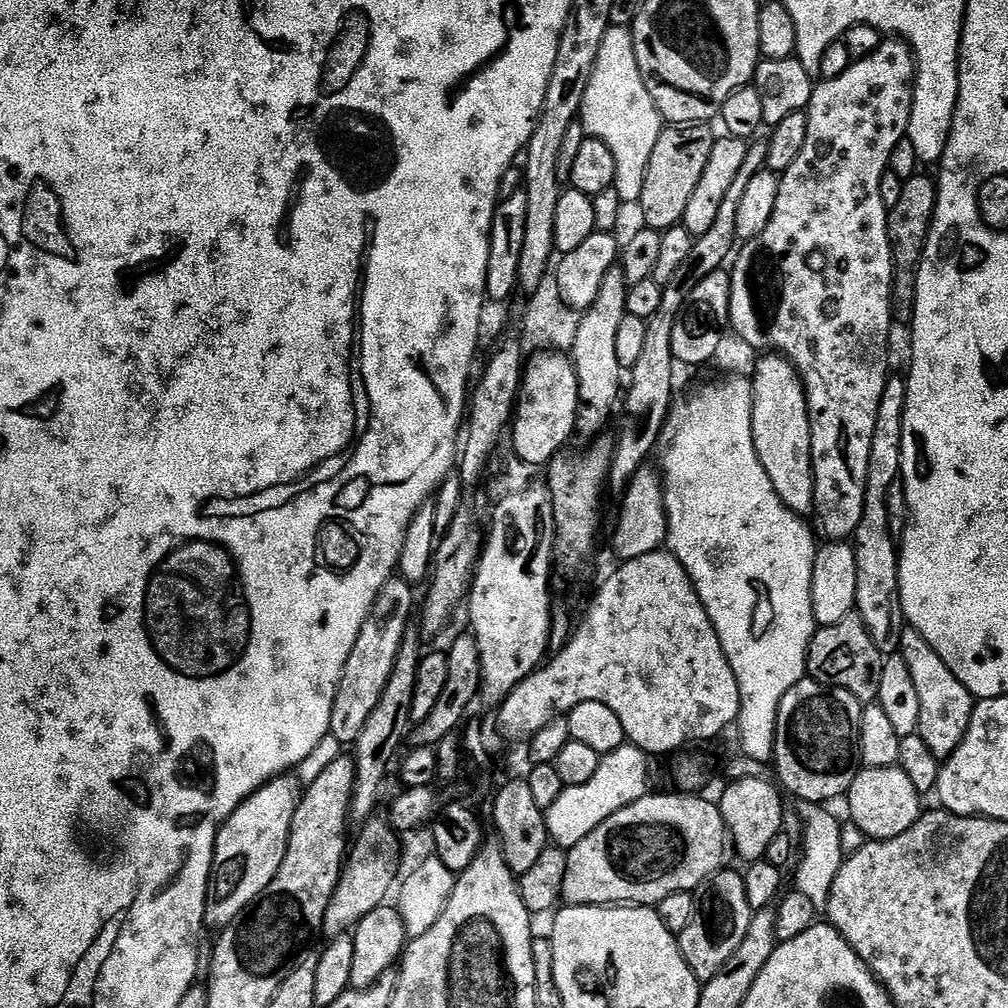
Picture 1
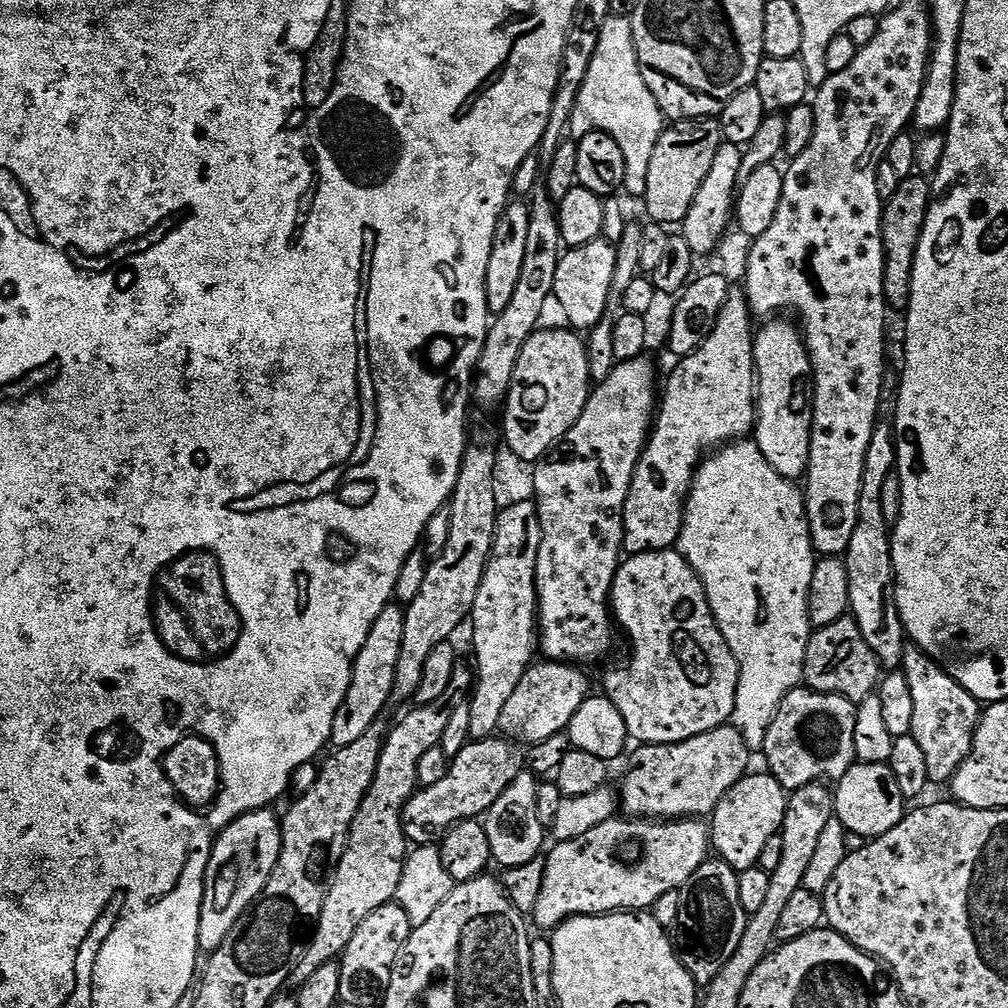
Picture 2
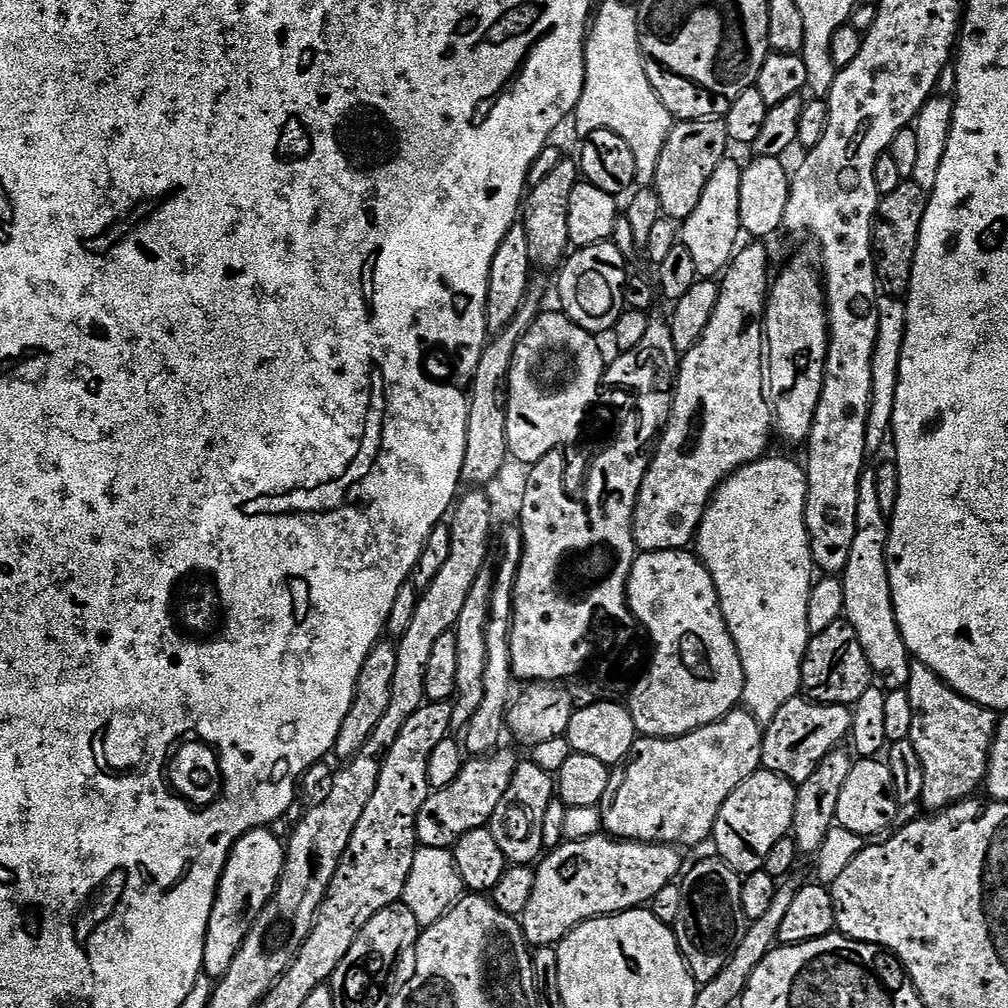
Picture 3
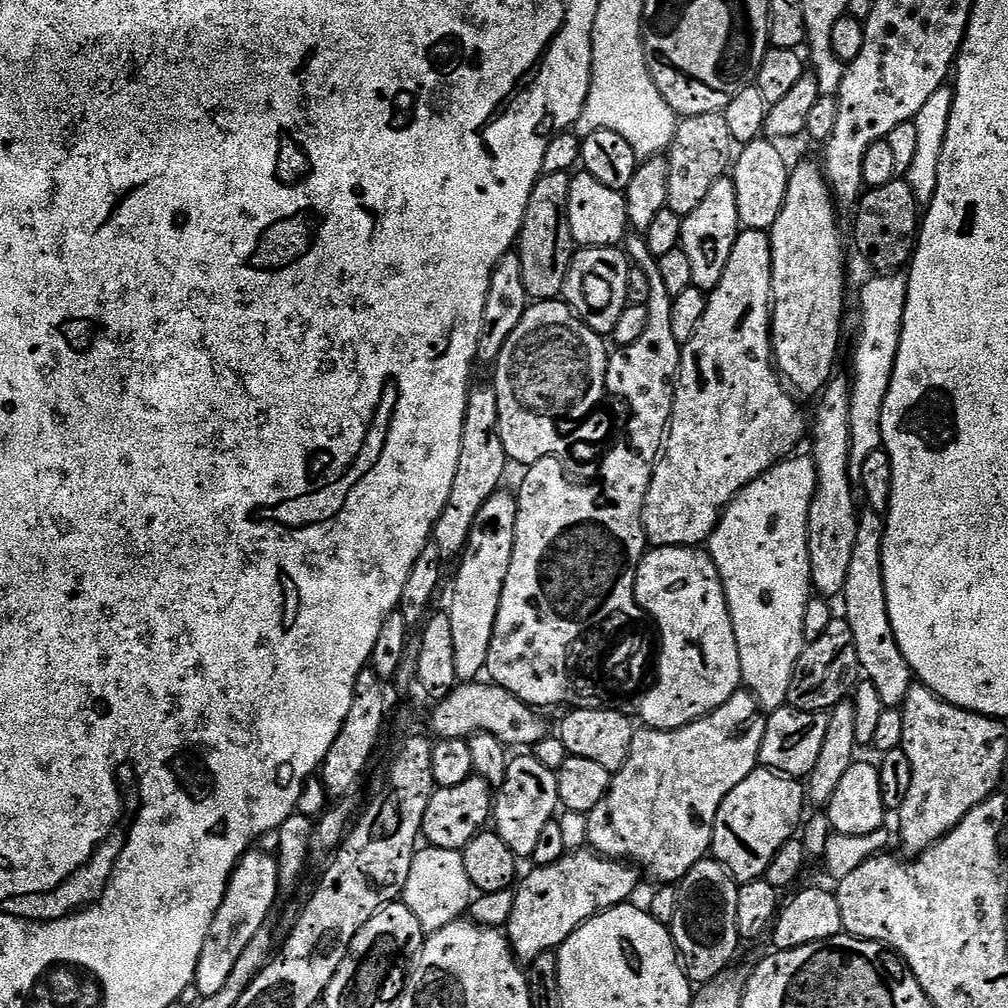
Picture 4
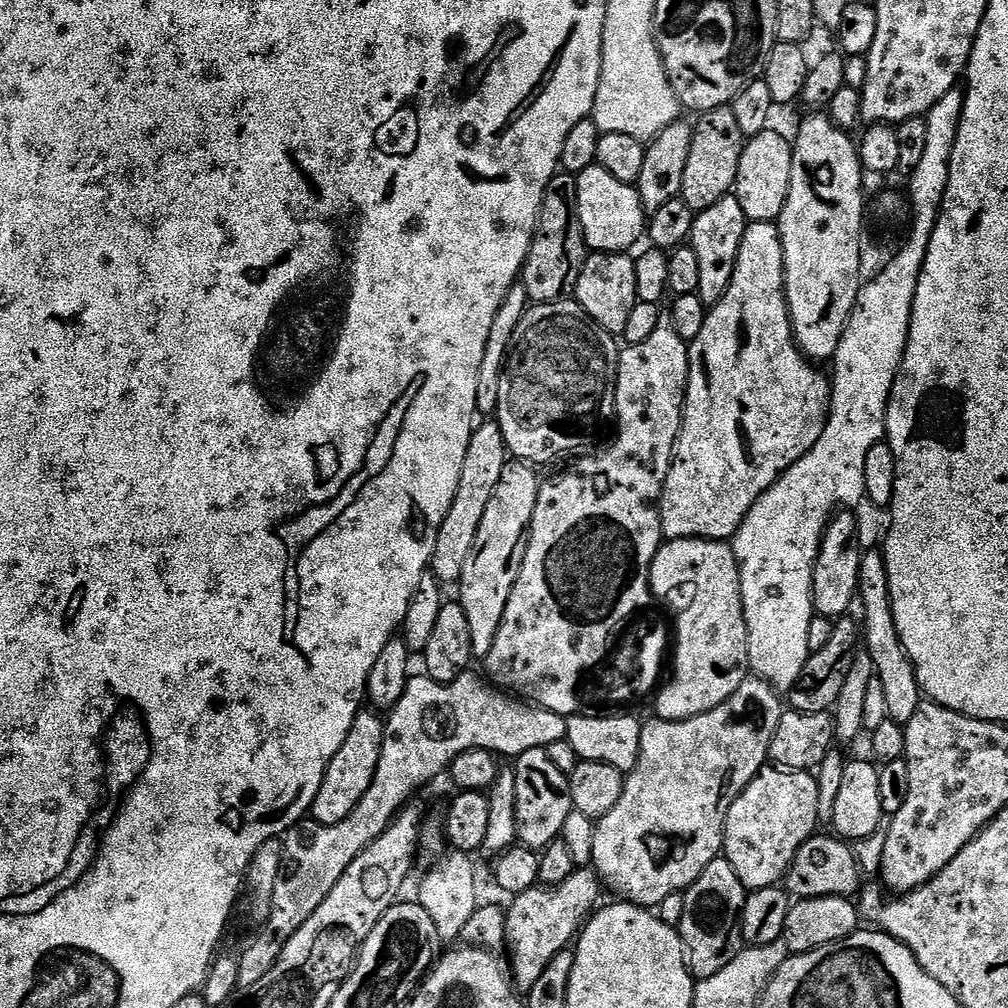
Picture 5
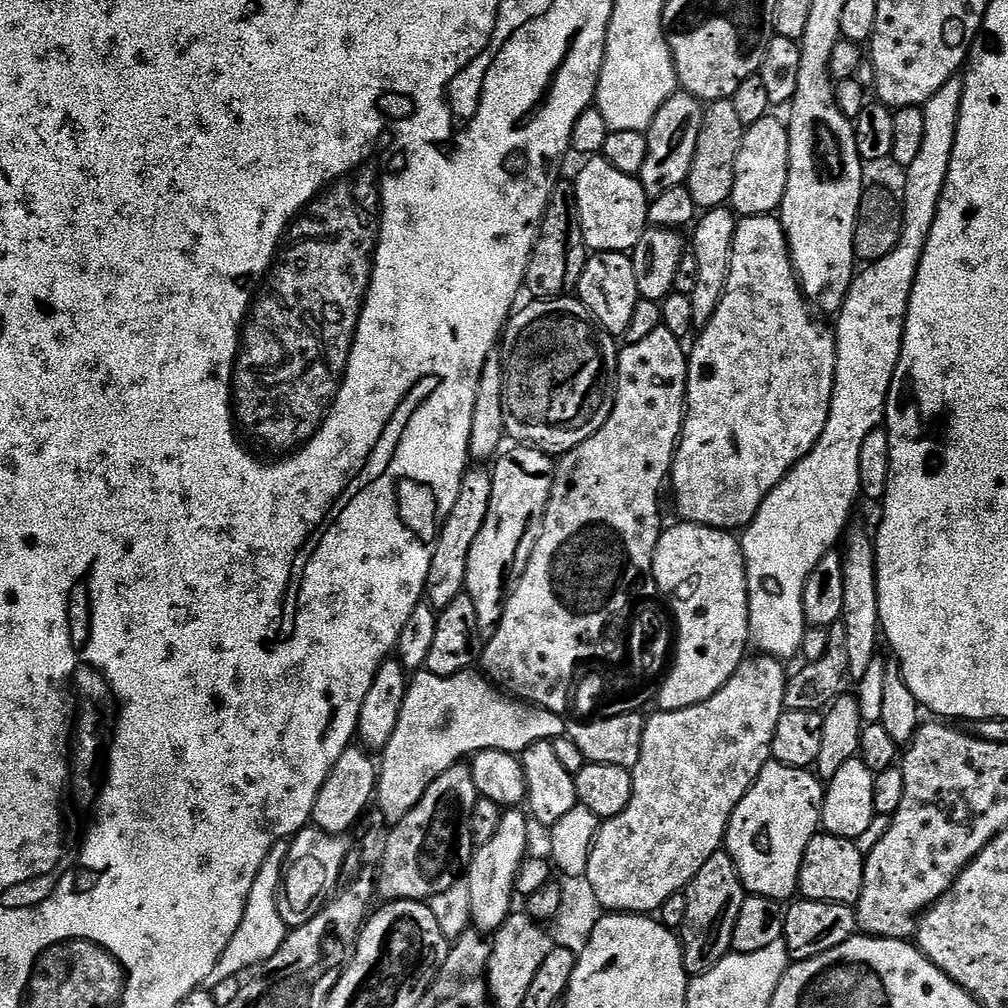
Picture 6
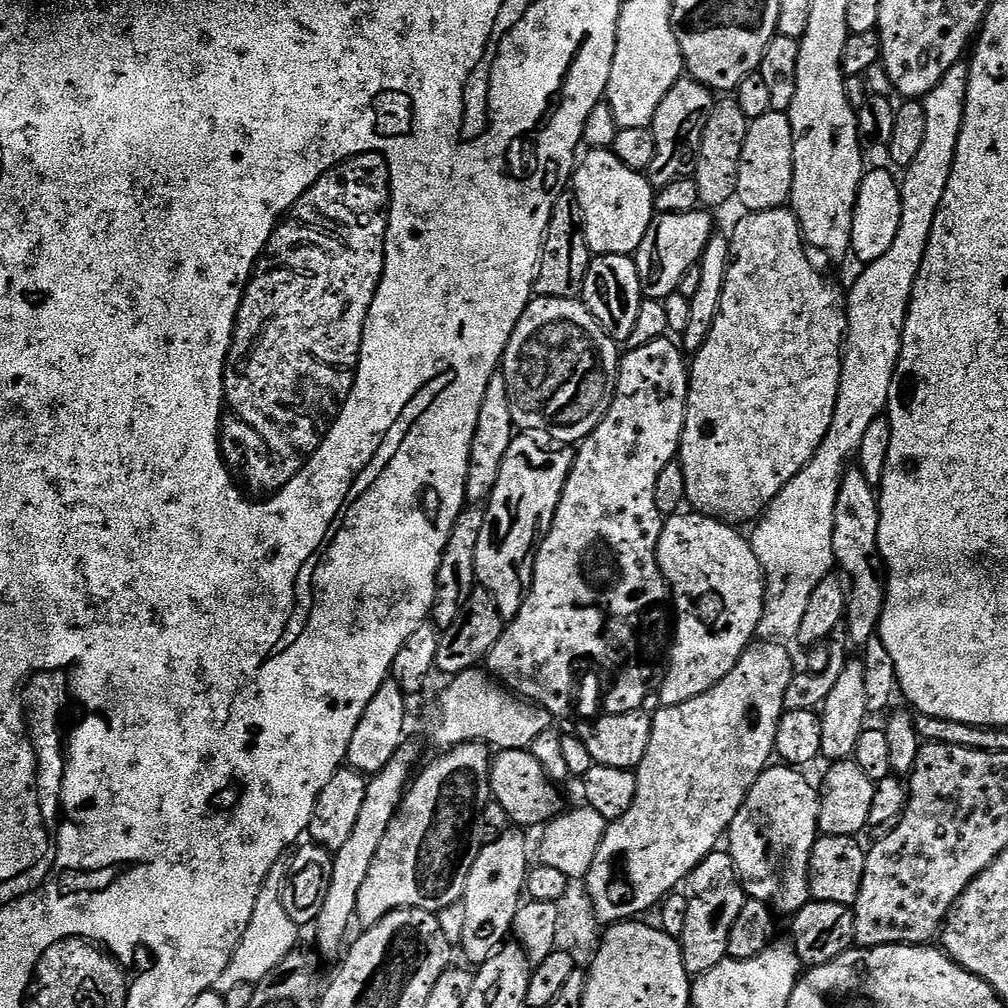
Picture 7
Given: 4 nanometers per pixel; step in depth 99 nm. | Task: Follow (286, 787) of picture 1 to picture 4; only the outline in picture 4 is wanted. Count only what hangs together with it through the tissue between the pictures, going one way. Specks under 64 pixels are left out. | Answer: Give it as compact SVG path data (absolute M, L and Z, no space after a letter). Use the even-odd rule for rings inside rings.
M249 850L228 879L222 906L218 906L218 914L214 914L210 934L206 934L206 942L198 958L194 988L200 991L201 997L218 994L218 990L226 986L230 974L234 974L234 966L242 950L246 950L249 942L254 942L254 934L258 934L258 930L269 923L268 915L276 904L276 896L280 895L280 865L277 857L263 850Z

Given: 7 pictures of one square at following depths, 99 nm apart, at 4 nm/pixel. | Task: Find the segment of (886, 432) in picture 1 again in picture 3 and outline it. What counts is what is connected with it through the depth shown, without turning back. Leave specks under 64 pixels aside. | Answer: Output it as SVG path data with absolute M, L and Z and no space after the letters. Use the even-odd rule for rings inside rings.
M865 470L860 475L860 485L858 486L858 518L856 519L854 546L850 546L850 558L842 573L844 582L843 619L847 620L850 626L854 626L854 634L858 634L858 642L862 642L862 650L866 654L866 662L870 662L873 677L885 689L904 690L908 687L914 660L900 633L892 601L890 578L888 577L889 523L889 517L882 514L881 503L878 502L875 471Z

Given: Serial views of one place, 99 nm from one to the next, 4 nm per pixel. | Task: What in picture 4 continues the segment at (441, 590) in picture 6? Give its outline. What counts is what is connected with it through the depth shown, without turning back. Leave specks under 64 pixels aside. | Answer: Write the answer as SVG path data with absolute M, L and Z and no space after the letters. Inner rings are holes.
M495 387L480 388L477 392L476 389L469 391L462 430L462 450L458 458L458 470L454 474L454 486L442 514L436 519L435 528L432 529L432 540L444 558L459 557L463 553L474 526L474 518L478 518L478 510L486 506L495 492L501 491L503 484L500 483L504 480L507 468L510 468L510 461L502 446Z

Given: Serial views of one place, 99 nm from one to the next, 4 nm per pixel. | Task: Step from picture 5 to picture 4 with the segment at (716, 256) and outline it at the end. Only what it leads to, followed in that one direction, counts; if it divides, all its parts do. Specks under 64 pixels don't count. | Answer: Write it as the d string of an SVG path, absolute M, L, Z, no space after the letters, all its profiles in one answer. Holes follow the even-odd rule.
M725 174L718 182L714 182L714 186L706 193L706 199L694 209L694 214L683 217L683 221L680 247L690 258L692 287L710 293L718 286L718 282L722 282L722 274L726 274L726 262L730 262L730 250L734 250L734 242L742 231L738 218L738 194L734 190L731 175Z

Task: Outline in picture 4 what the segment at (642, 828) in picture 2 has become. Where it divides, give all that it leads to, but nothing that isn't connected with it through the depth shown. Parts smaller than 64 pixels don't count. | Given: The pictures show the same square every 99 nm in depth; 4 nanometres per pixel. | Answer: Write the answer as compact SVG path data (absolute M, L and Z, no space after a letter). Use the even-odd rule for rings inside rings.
M572 850L555 864L536 866L532 870L515 889L514 910L506 925L512 952L521 962L534 961L542 954L559 949L591 916L631 901L641 876L625 861L607 859L595 850Z

